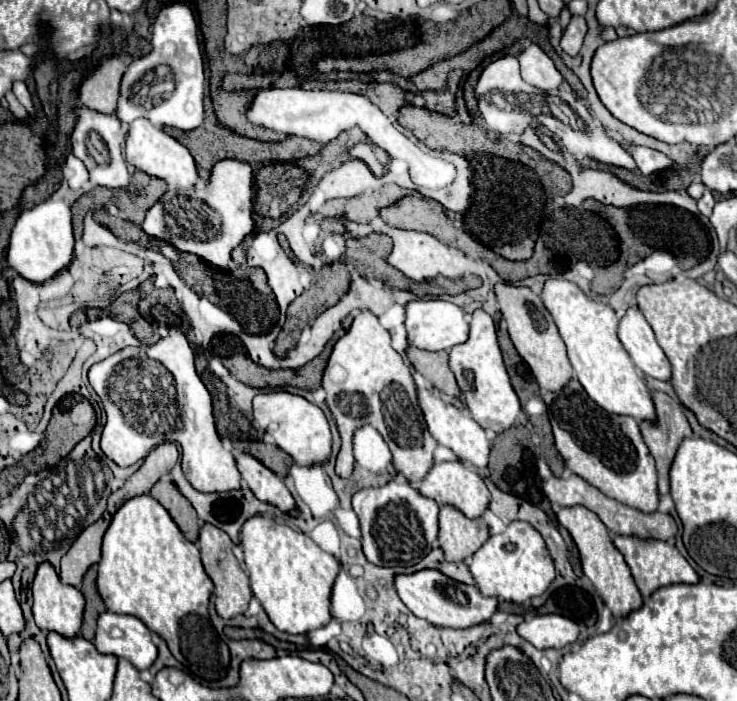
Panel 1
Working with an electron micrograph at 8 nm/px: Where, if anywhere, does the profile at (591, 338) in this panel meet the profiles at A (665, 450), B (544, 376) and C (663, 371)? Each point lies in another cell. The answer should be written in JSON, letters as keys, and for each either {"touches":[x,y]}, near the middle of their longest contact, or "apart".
{"A":{"touches":[655,412]},"B":{"touches":[559,334]},"C":{"touches":[627,351]}}

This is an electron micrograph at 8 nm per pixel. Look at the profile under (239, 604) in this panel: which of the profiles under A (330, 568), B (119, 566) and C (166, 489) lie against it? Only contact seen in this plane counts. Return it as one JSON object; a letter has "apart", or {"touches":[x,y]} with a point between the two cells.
{"A":{"touches":[247,576]},"B":{"touches":[204,568]},"C":{"touches":[199,533]}}

